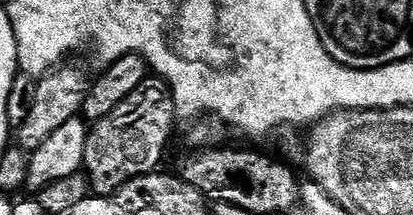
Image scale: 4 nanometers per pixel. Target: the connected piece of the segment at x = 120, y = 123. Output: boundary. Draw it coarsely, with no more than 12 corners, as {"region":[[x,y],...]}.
{"region":[[142,85],[89,127],[98,196],[156,172],[171,95]]}

